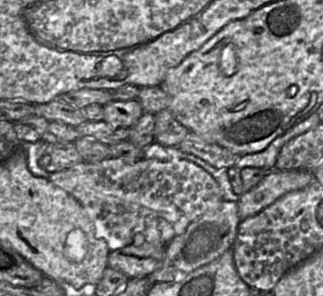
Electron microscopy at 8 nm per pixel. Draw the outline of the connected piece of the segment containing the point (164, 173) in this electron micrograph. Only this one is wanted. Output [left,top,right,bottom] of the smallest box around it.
[48,158,223,251]

